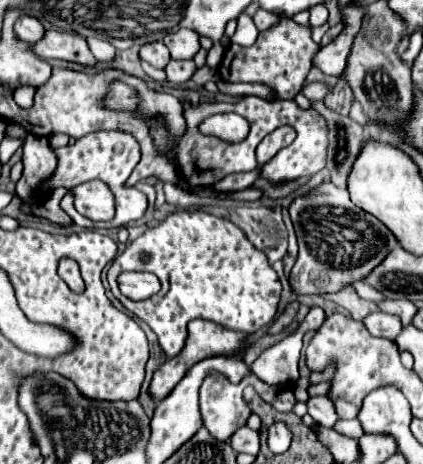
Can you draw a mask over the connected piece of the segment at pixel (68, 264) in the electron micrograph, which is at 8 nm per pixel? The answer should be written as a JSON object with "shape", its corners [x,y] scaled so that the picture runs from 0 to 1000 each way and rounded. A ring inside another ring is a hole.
{"shape":[[[147,556],[137,567],[135,586],[139,595],[158,608],[158,616],[163,616],[173,629],[196,629],[196,625],[201,625],[201,612],[196,612],[187,573],[182,573],[182,565],[168,560],[168,556]]]}

